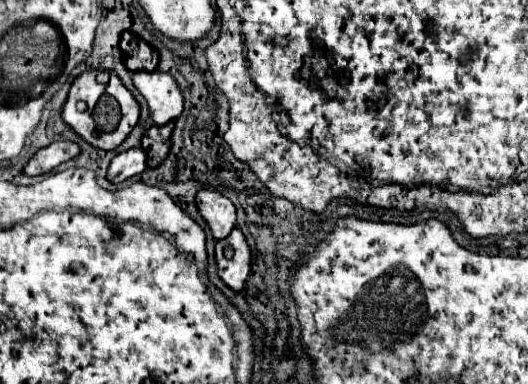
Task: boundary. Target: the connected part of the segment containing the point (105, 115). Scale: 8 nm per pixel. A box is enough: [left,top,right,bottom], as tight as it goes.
[62,70,140,150]

